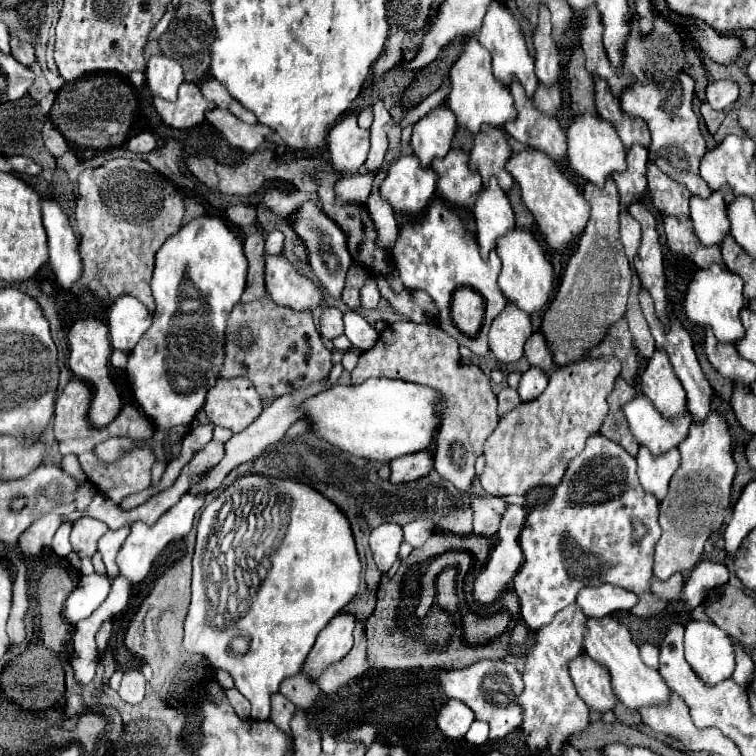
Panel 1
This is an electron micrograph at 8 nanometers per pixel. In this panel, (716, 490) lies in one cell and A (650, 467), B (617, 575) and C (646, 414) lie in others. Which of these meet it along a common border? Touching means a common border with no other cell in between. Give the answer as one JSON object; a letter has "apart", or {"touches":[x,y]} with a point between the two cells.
{"A":{"touches":[672,473]},"B":{"touches":[658,539]},"C":{"touches":[685,436]}}

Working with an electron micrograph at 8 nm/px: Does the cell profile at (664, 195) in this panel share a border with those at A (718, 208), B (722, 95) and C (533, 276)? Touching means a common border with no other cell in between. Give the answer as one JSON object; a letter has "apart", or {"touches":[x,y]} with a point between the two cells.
{"A":{"touches":[688,205]},"B":"apart","C":"apart"}

